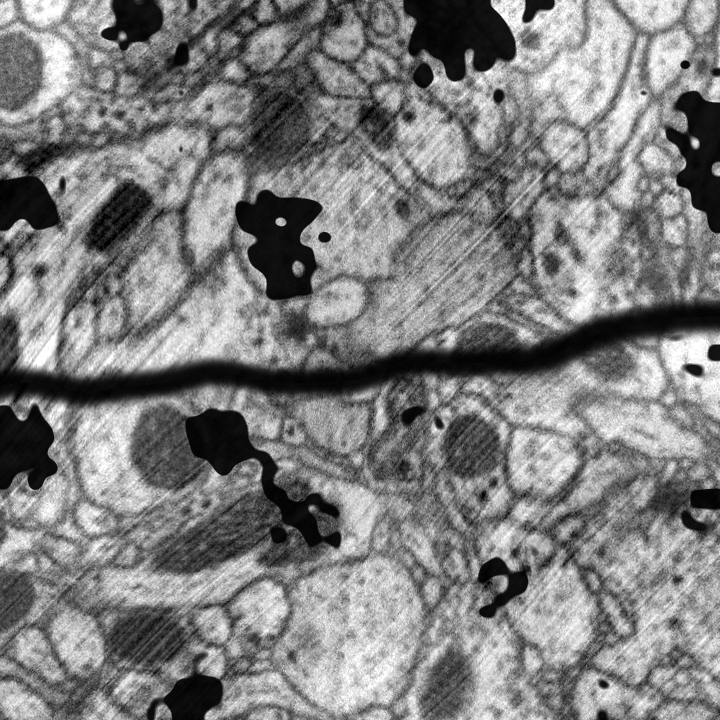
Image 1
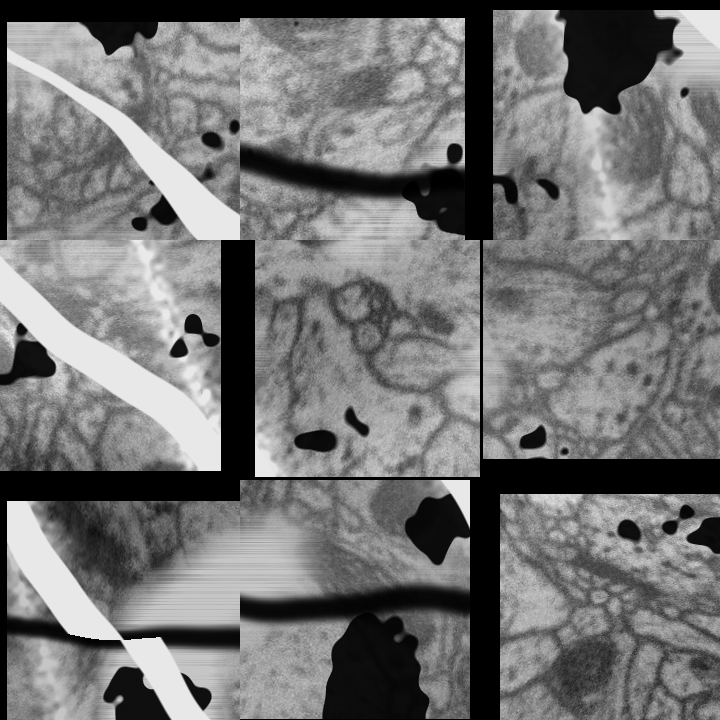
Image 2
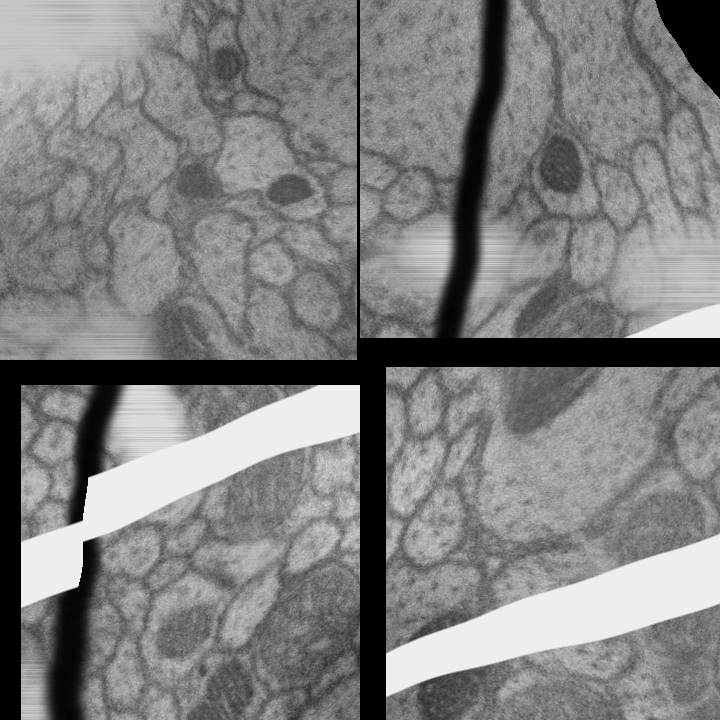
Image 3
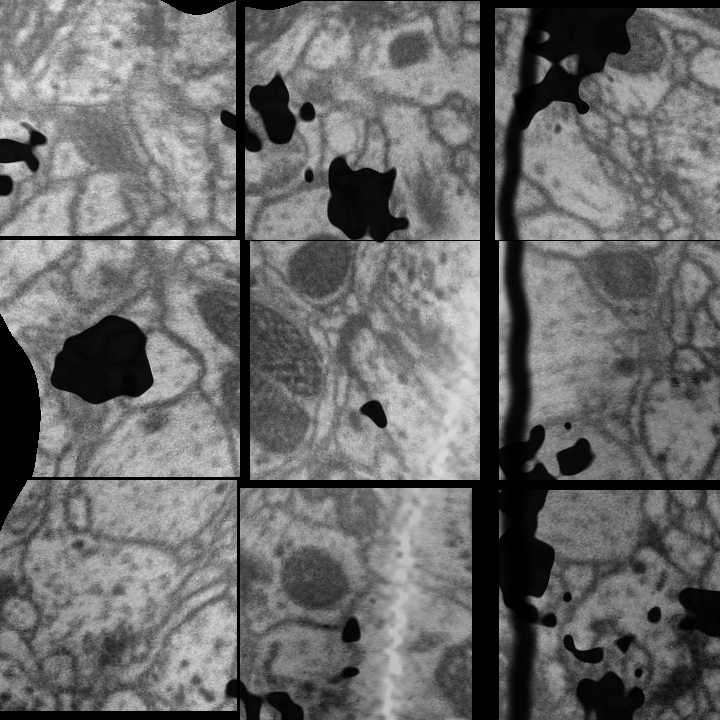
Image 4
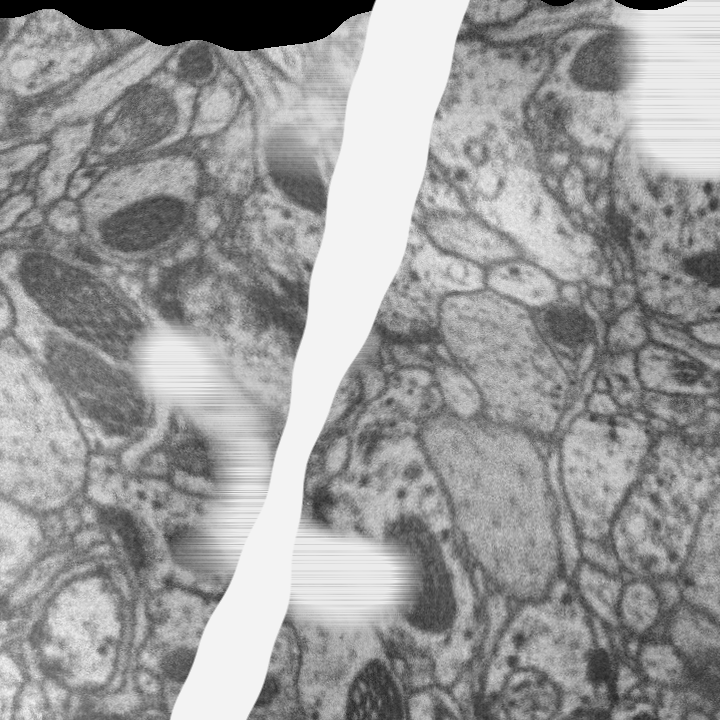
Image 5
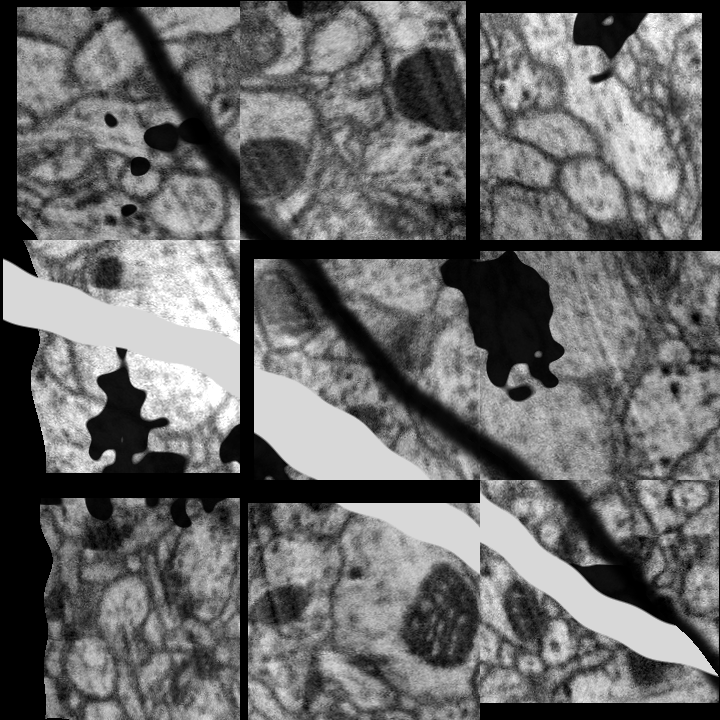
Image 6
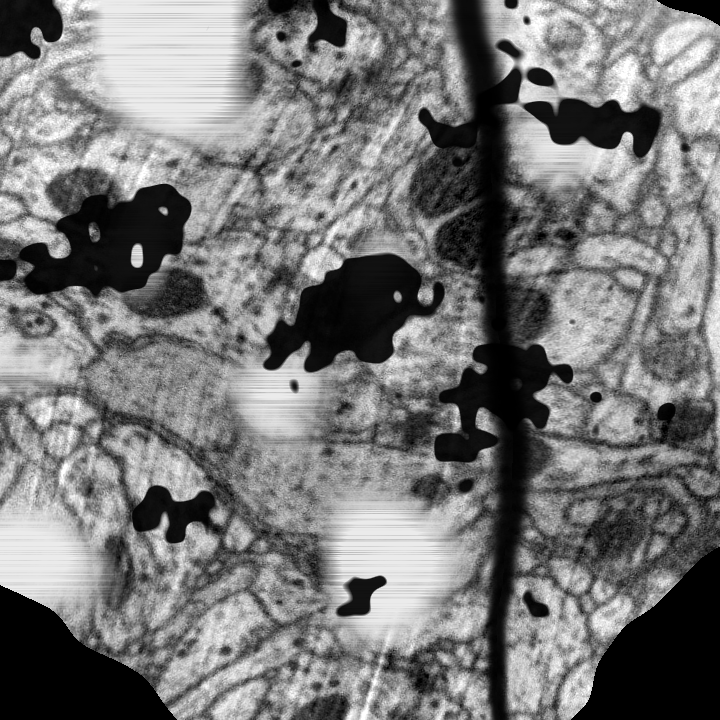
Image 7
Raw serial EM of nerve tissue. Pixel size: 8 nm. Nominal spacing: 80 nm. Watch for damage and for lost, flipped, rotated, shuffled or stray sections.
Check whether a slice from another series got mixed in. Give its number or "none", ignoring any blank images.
3

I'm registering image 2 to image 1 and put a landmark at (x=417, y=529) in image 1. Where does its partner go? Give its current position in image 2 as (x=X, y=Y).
(x=667, y=240)

